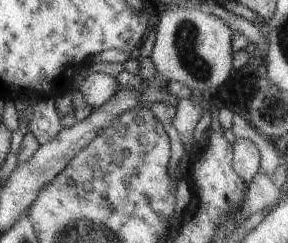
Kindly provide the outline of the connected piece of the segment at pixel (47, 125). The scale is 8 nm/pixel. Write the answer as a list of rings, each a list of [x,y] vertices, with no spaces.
[[[54,99],[34,101],[29,129],[32,129],[32,133],[36,135],[38,143],[48,143],[52,137],[59,133],[62,127],[59,123]]]

